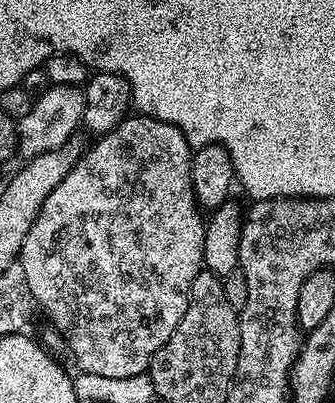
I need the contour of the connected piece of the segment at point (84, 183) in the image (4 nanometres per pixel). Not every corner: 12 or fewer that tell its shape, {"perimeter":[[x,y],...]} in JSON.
{"perimeter":[[139,113],[19,262],[79,370],[147,372],[204,267],[193,148]]}

